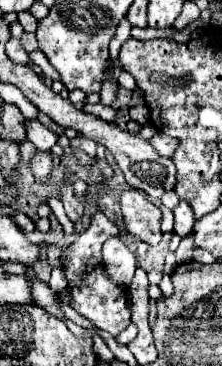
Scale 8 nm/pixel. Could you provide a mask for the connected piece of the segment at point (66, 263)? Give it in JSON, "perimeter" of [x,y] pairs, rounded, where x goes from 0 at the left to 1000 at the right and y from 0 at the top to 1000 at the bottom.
{"perimeter":[[[432,574],[405,623],[378,639],[360,639],[306,678],[288,678],[261,705],[261,727],[288,738],[288,754],[306,765],[306,798],[324,814],[315,836],[387,874],[405,874],[432,896],[477,902],[505,918],[541,913],[586,885],[586,836],[568,787],[495,765],[459,710],[459,667],[486,650],[532,645],[532,634],[541,634],[532,617],[495,607],[459,574]]]}

